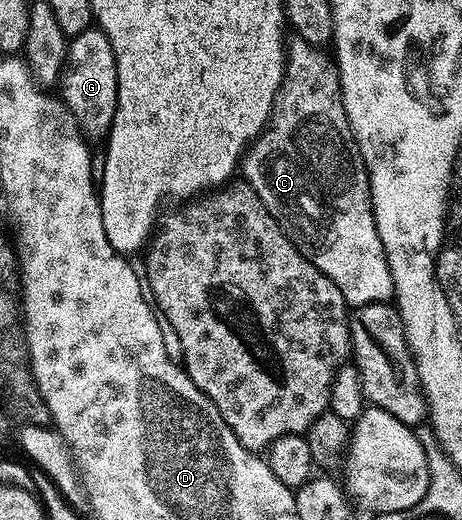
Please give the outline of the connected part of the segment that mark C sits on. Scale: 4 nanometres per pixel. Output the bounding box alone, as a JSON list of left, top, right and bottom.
[241,35,394,307]

